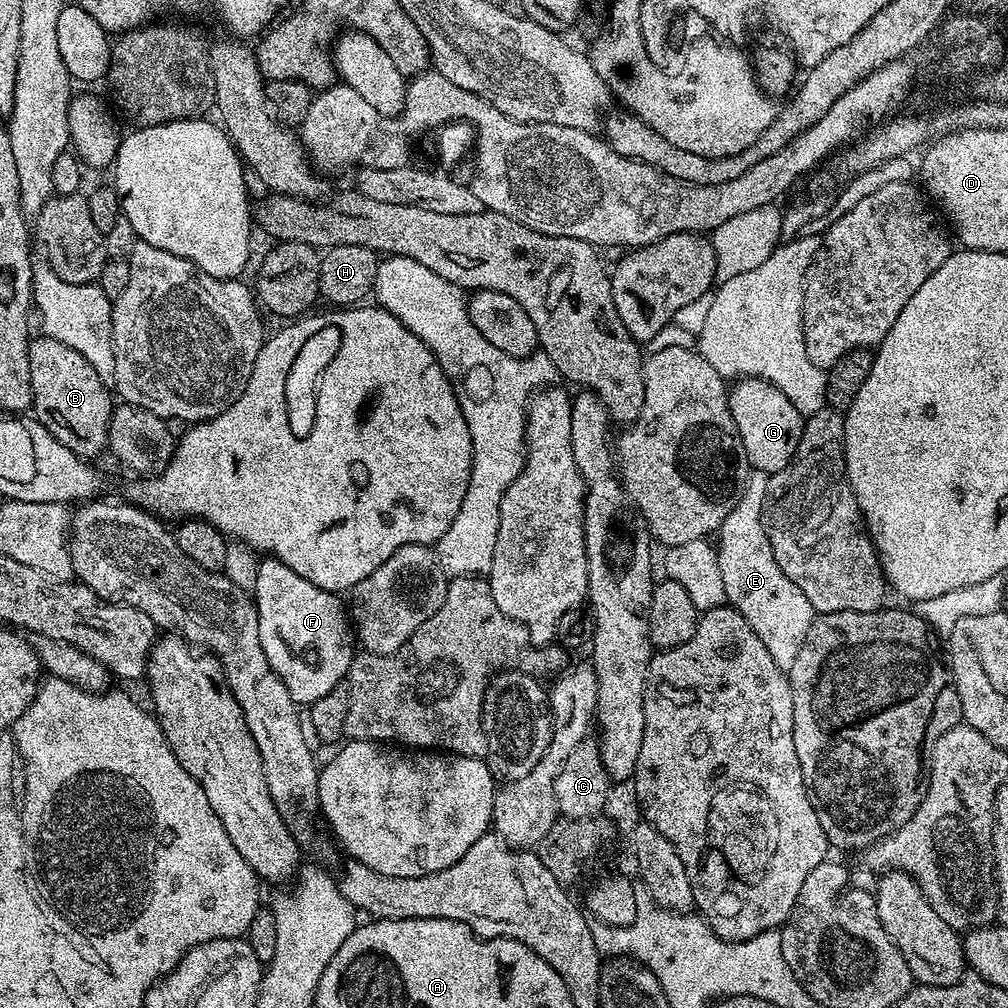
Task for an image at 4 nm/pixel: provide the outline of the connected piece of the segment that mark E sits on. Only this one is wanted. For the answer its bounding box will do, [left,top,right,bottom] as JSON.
[718,471,818,670]

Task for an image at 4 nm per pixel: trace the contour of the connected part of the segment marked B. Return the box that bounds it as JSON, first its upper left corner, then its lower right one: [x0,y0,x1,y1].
[28,334,114,458]

